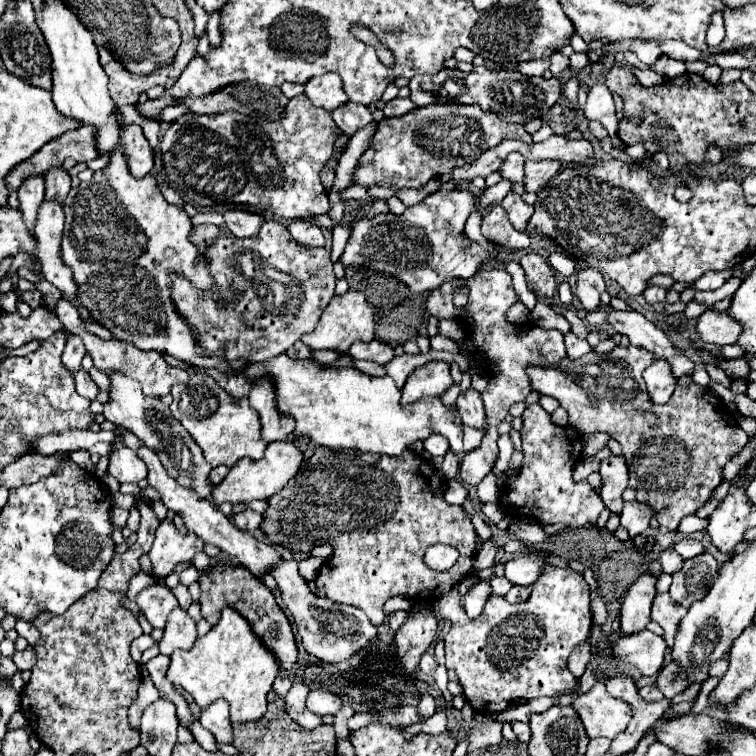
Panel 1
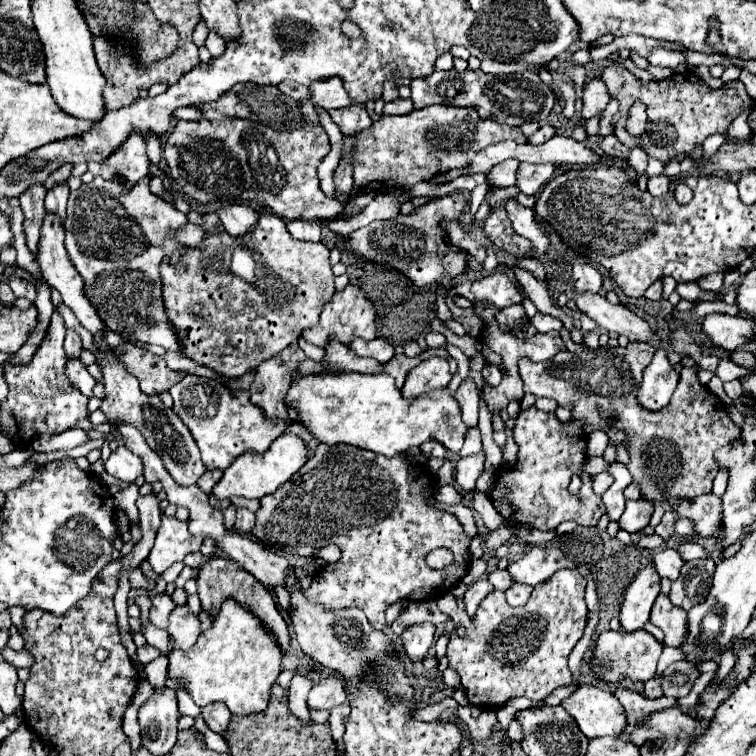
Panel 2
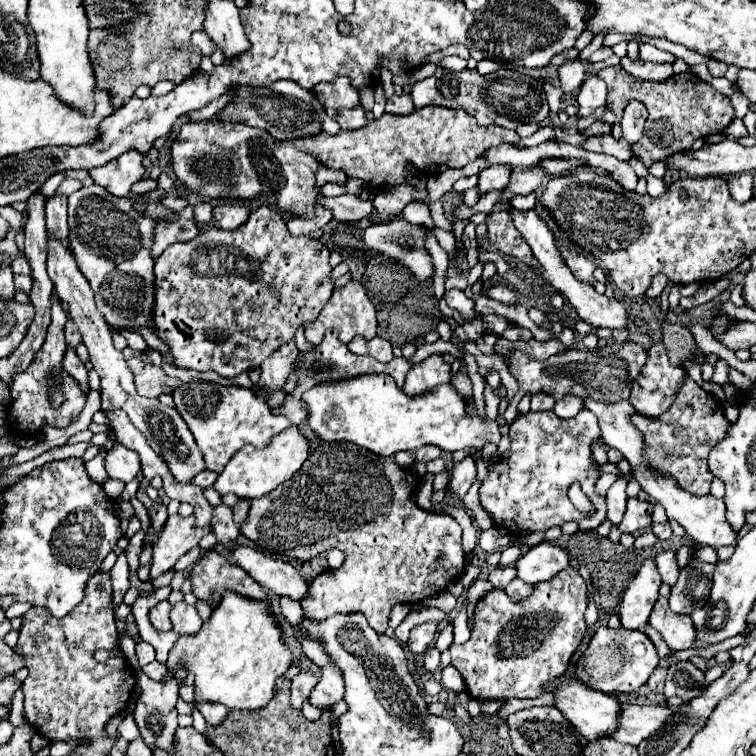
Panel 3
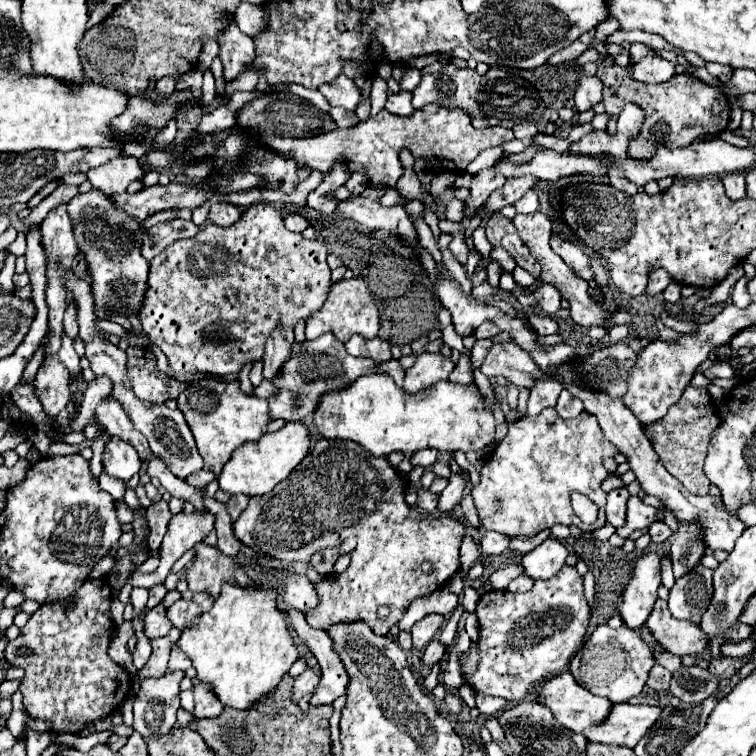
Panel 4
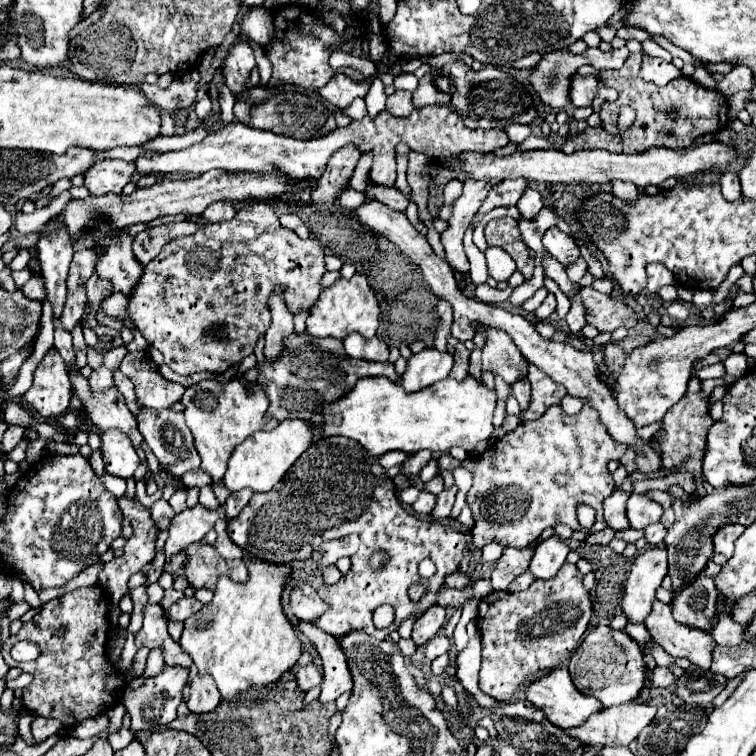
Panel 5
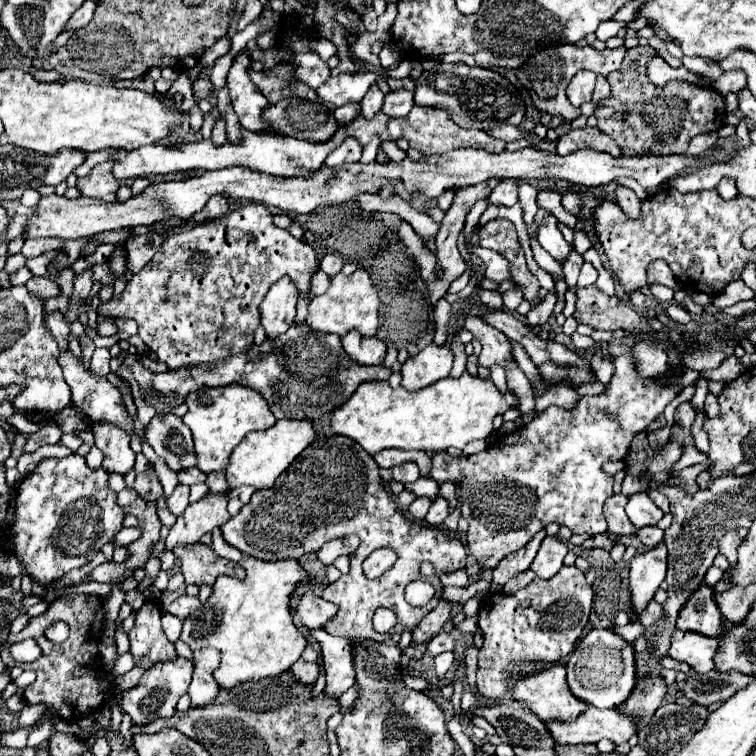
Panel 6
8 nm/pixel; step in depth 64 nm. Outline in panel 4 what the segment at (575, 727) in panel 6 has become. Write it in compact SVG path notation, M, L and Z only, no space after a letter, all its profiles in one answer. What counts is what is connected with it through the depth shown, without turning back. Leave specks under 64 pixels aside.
M614 704L608 720L596 728L586 728L584 736L592 742L604 742L614 746L634 748L640 738L660 720L660 706L638 706L638 704Z

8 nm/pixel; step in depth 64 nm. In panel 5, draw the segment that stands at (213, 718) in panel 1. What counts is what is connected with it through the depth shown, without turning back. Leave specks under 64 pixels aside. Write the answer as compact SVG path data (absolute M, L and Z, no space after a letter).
M196 676L190 684L190 698L188 698L188 708L194 714L204 714L204 712L214 712L220 704L220 692L216 684L212 682L210 676Z

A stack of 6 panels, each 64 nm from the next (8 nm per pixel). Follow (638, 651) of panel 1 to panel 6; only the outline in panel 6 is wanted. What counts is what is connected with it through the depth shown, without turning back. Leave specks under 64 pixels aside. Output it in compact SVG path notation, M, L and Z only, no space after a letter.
M608 628L590 630L570 654L566 670L572 694L596 708L616 708L636 688L636 652L630 642Z

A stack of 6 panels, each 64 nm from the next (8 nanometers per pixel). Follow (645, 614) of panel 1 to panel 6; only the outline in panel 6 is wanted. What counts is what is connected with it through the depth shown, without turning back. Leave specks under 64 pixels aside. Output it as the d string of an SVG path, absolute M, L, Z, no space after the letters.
M660 542L656 548L640 552L630 562L630 606L638 616L644 612L648 602L654 598L654 592L666 578L666 546Z

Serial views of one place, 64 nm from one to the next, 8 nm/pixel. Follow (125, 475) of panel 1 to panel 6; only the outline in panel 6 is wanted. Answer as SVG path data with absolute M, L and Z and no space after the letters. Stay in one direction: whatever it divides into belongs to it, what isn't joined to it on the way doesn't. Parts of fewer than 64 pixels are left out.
M92 424L96 446L104 454L102 468L116 474L128 474L134 468L136 454L130 448L130 436L116 424Z

